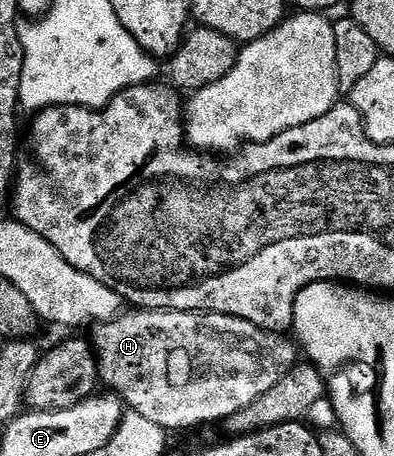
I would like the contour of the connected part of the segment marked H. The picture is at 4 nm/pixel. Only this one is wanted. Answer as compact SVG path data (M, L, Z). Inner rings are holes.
M133 308L128 312L122 312L109 322L102 322L92 327L93 338L91 337L91 345L94 354L97 355L97 372L100 381L104 385L106 382L109 385L106 387L116 394L129 410L139 412L139 416L153 421L154 424L159 424L167 432L189 430L192 426L205 426L208 422L224 423L226 418L235 416L235 412L243 412L243 408L247 408L247 404L255 404L255 400L259 400L259 396L263 396L263 392L275 388L275 384L279 384L279 380L283 380L283 376L287 376L289 369L296 366L299 361L298 347L292 341L289 343L288 337L273 334L269 330L259 328L242 318L227 316L226 314L194 312L192 310L142 310Z

